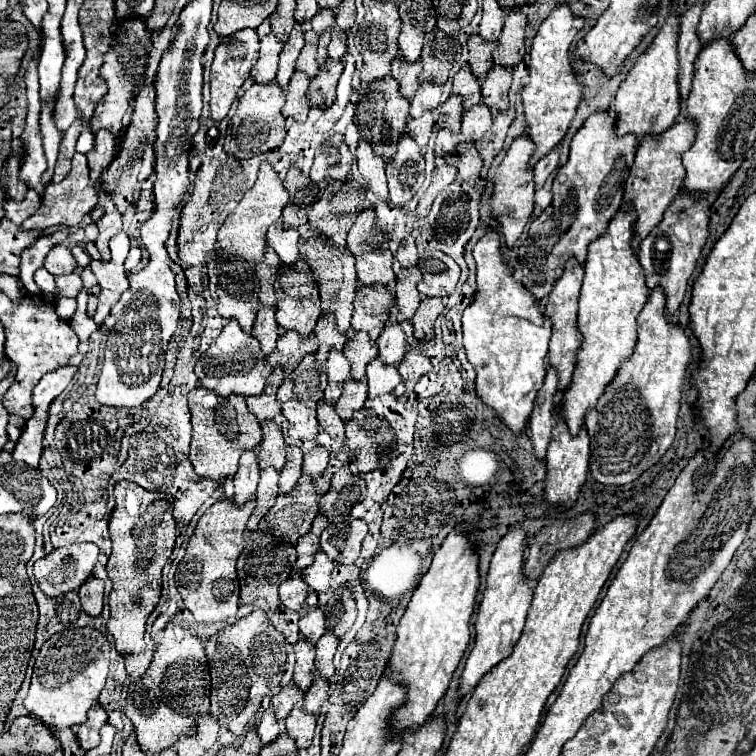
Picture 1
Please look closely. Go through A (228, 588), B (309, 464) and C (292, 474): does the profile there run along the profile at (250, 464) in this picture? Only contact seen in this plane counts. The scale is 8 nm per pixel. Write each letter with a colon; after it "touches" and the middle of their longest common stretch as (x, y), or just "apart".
A: touches (241, 504)
B: apart
C: apart

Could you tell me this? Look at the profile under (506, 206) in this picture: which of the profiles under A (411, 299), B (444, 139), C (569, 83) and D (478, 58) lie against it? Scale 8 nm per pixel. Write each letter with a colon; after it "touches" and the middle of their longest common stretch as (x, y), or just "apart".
A: apart
B: apart
C: touches (533, 150)
D: apart

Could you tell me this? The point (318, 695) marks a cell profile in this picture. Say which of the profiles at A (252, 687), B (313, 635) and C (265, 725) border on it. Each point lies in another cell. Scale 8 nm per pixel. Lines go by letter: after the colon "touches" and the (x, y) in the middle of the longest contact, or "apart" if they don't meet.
A: apart
B: apart
C: apart

